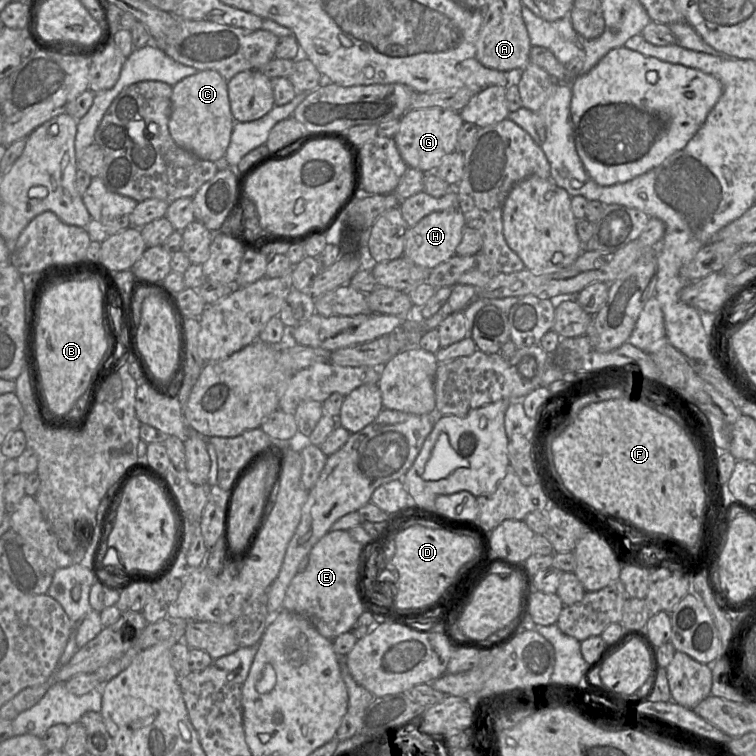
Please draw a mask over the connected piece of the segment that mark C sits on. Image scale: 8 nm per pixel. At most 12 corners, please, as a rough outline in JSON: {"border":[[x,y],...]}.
{"border":[[198,71],[173,86],[178,146],[217,162],[234,124],[228,81]]}

